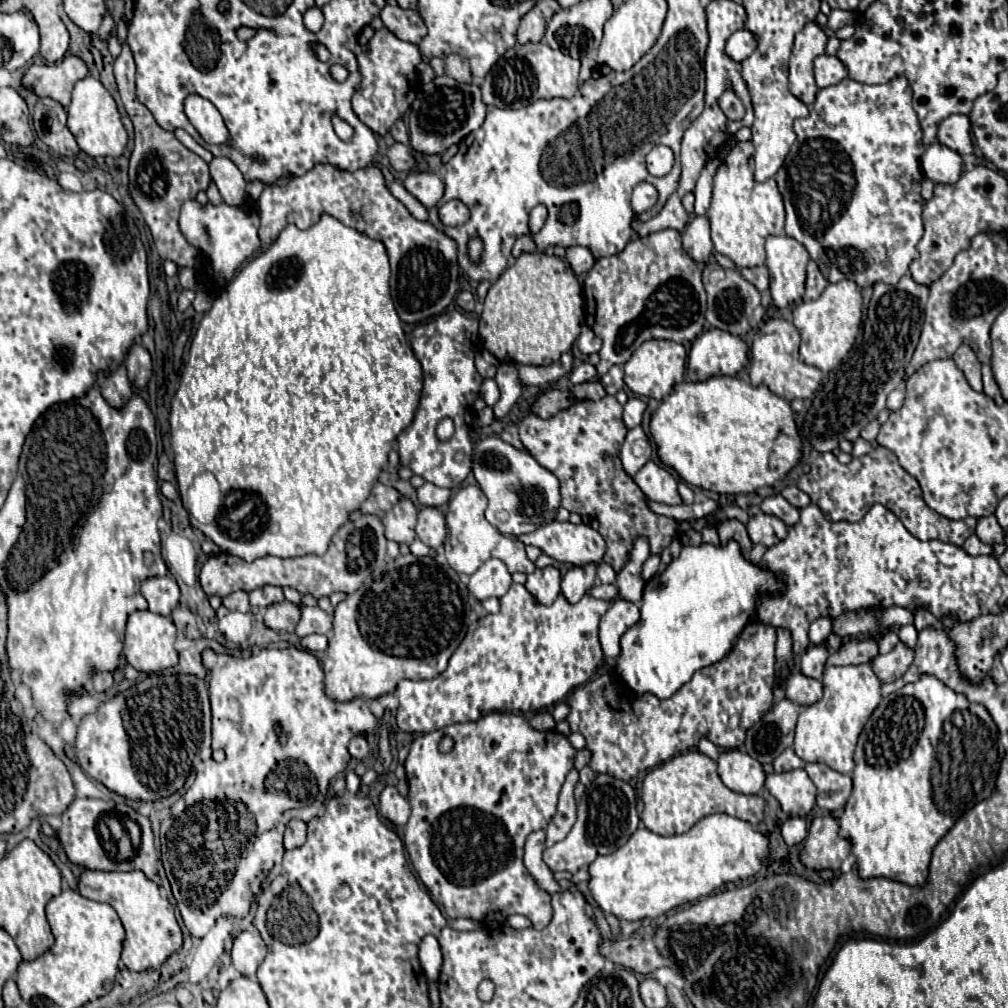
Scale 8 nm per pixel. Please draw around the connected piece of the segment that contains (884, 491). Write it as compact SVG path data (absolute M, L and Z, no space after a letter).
M883 446L875 448L871 454L853 458L849 464L841 464L833 452L817 454L817 458L811 462L811 470L799 478L797 486L807 492L811 502L817 504L833 522L859 522L873 504L883 504L919 540L941 540L961 546L975 532L975 518L949 520L931 510L921 496L917 480L907 474L899 466L895 454Z

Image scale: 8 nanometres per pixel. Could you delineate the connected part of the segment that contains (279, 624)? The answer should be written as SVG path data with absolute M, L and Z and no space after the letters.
M283 602L283 604L275 604L275 606L269 606L265 610L265 626L271 628L271 630L279 630L279 632L293 632L297 622L299 622L299 616L301 616L301 610L299 606L291 604L291 602Z

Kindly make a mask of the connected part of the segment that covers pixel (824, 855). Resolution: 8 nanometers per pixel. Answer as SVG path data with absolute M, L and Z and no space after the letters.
M821 816L821 818L815 818L809 826L809 832L807 832L807 838L803 842L803 850L799 854L799 860L807 866L807 868L813 868L813 870L839 870L841 862L851 854L851 844L849 840L841 838L839 836L839 824L833 816Z

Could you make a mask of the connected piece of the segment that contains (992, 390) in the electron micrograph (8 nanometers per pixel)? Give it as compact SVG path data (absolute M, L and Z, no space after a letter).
M983 366L983 392L995 400L995 404L1003 404L1003 396L999 392L999 386L991 374L991 366Z

